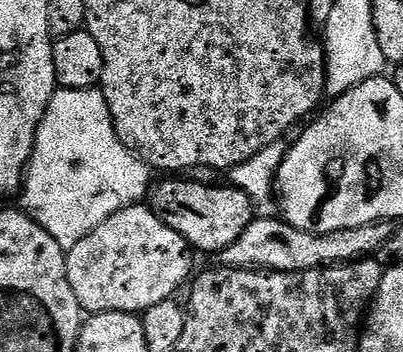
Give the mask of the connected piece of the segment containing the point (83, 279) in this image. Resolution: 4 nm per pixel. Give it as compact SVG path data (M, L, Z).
M137 205L127 207L114 217L102 221L94 233L82 237L78 245L67 248L68 280L70 289L74 289L74 297L78 297L81 308L88 313L101 311L130 311L142 313L158 301L173 298L180 286L189 282L192 271L193 248L189 247L182 236L174 233L170 225L166 225L153 213L151 206Z

